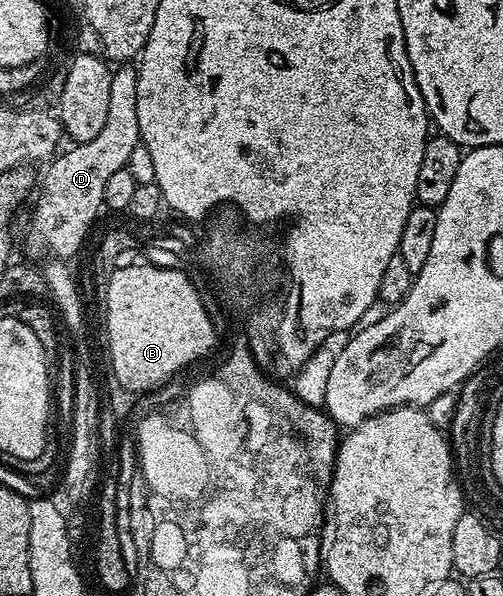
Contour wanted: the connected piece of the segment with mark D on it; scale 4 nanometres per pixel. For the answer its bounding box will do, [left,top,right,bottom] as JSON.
[28,63,142,259]

